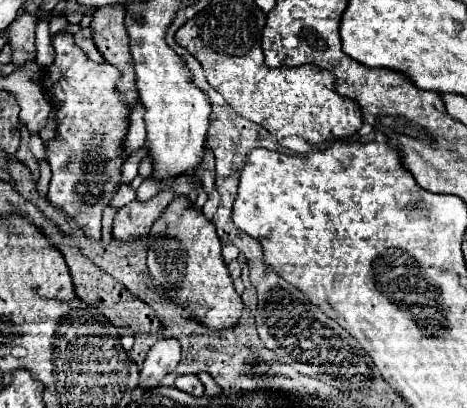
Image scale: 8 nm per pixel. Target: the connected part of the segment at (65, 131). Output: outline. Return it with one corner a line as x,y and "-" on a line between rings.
70,31
52,35
52,47
56,51
54,63
40,71
40,85
48,93
52,105
56,107
56,131
50,141
44,141
46,161
52,169
52,179
48,187
48,199
62,207
92,239
100,239
100,221
104,207
116,195
122,181
122,165
126,161
124,155
124,139
128,133
128,115
130,107
126,107
116,83
122,73
110,63
94,63
90,57
82,53
82,49
74,43
74,35

